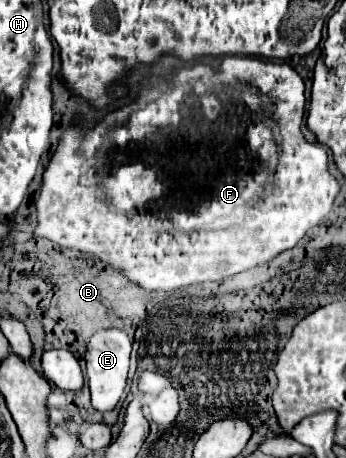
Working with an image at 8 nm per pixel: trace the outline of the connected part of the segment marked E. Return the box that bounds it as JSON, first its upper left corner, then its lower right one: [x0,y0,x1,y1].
[84,328,132,412]

